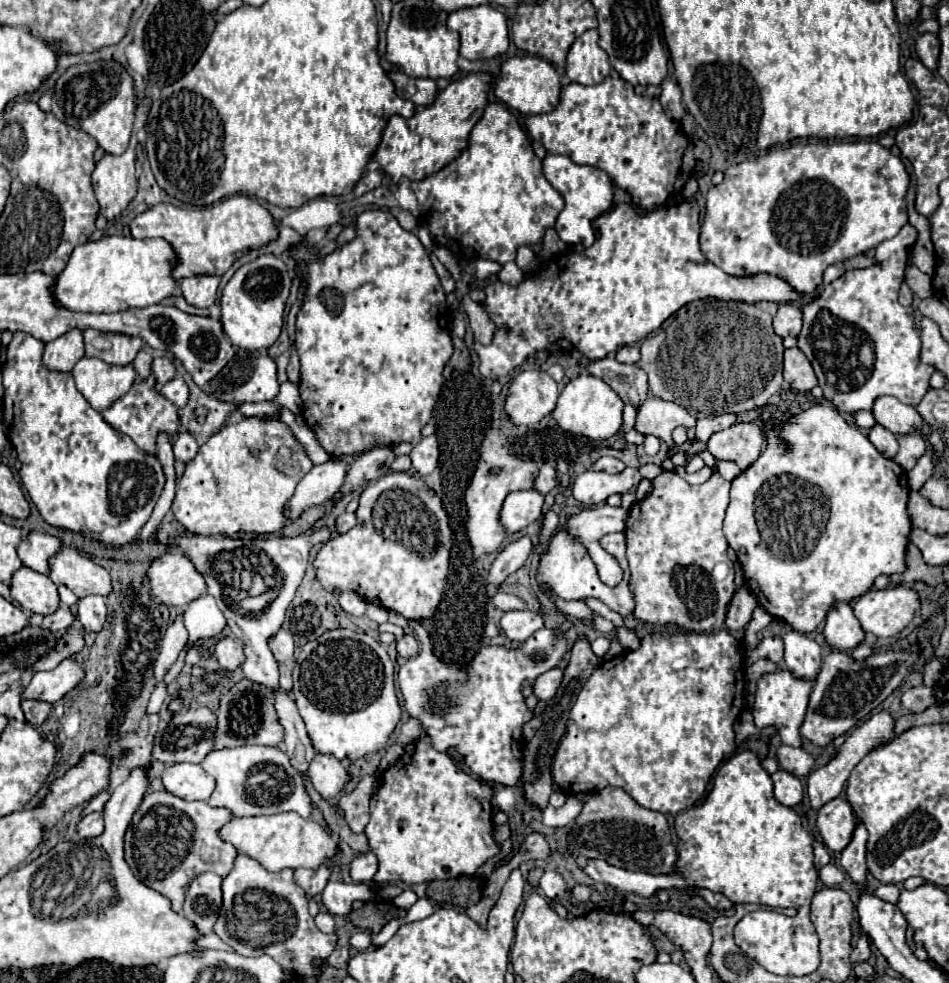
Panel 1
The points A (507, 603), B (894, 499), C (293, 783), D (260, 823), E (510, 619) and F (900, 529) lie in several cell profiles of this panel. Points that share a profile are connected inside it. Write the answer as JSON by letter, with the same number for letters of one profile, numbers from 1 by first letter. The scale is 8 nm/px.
{"A":1,"B":2,"C":3,"D":4,"E":5,"F":2}

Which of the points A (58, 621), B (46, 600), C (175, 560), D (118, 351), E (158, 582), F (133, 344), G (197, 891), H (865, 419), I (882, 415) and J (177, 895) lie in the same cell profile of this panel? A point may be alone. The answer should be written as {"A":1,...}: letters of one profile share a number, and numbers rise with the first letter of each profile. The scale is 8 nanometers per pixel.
{"A":1,"B":2,"C":3,"D":4,"E":3,"F":4,"G":5,"H":6,"I":7,"J":8}

